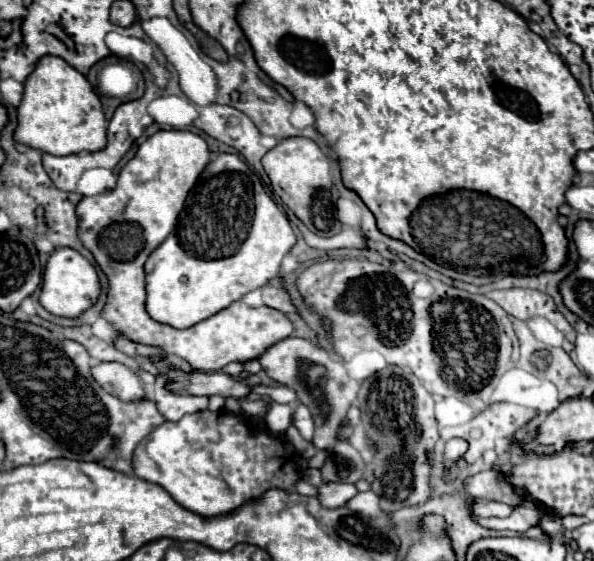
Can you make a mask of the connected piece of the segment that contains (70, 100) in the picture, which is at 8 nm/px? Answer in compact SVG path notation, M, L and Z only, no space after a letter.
M42 56L24 80L16 140L54 156L96 152L106 146L106 118L92 84L60 56Z

